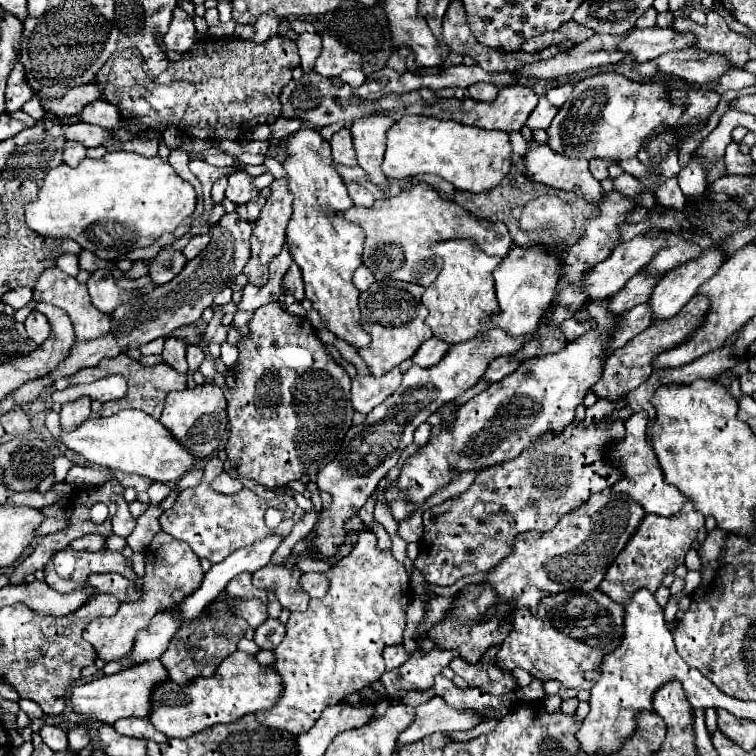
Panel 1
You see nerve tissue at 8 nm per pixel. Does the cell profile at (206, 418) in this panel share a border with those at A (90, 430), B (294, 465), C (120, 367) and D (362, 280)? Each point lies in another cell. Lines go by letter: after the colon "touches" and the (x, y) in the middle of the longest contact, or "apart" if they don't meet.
A: touches (178, 441)
B: touches (226, 409)
C: touches (166, 397)
D: apart

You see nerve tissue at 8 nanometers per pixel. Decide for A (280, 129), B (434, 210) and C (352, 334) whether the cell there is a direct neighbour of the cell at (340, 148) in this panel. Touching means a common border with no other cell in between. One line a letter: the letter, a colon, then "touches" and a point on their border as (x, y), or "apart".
A: apart
B: apart
C: touches (330, 151)

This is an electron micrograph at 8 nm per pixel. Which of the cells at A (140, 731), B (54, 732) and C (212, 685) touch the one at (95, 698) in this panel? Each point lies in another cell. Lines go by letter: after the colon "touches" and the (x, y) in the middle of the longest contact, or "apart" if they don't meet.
A: touches (131, 716)
B: apart
C: touches (151, 696)

